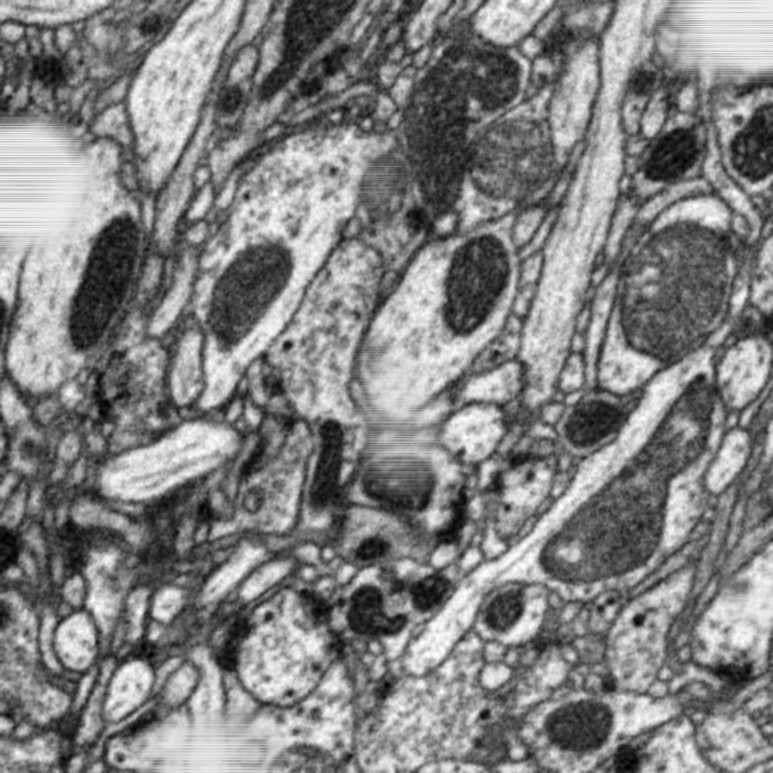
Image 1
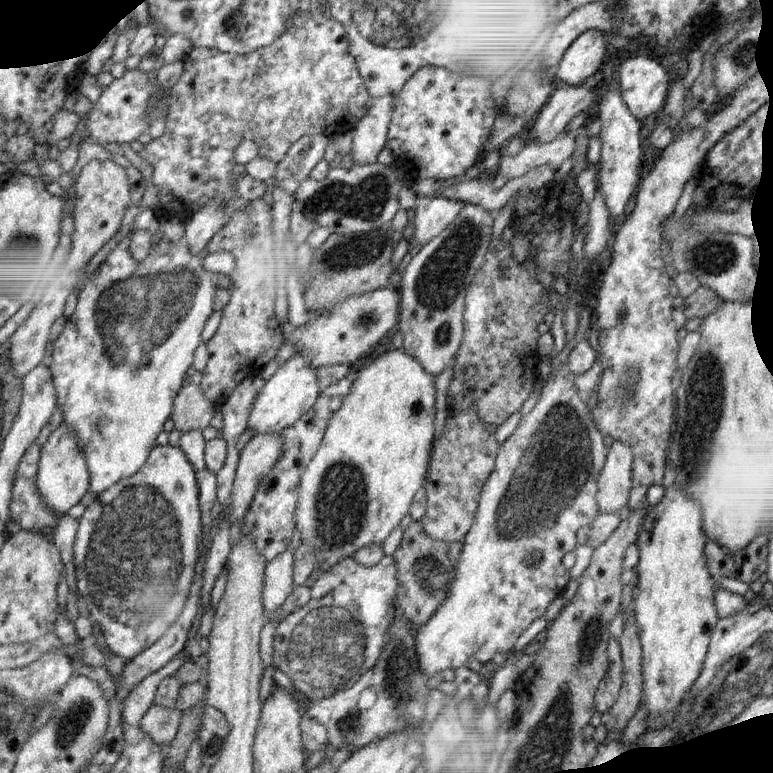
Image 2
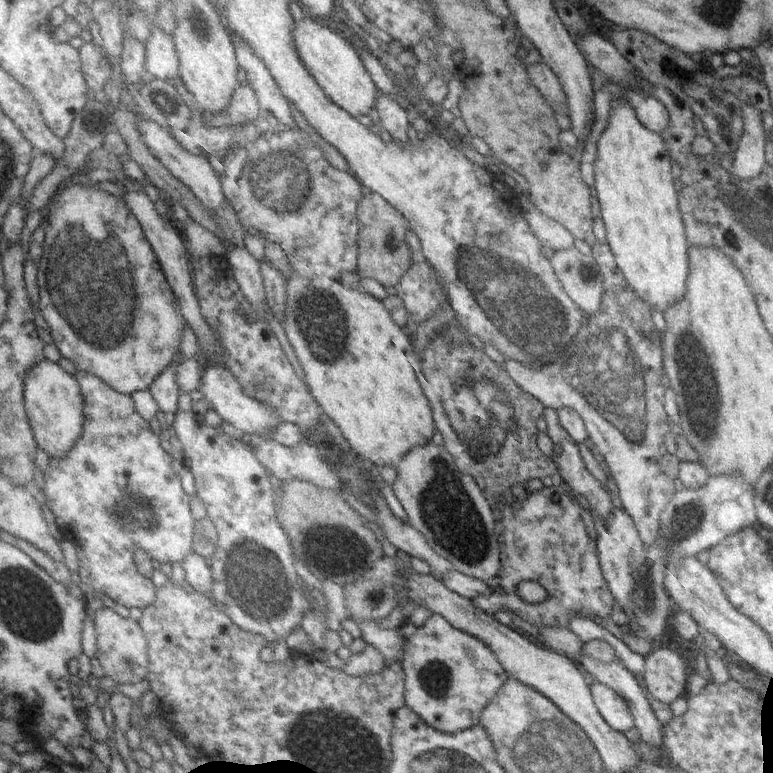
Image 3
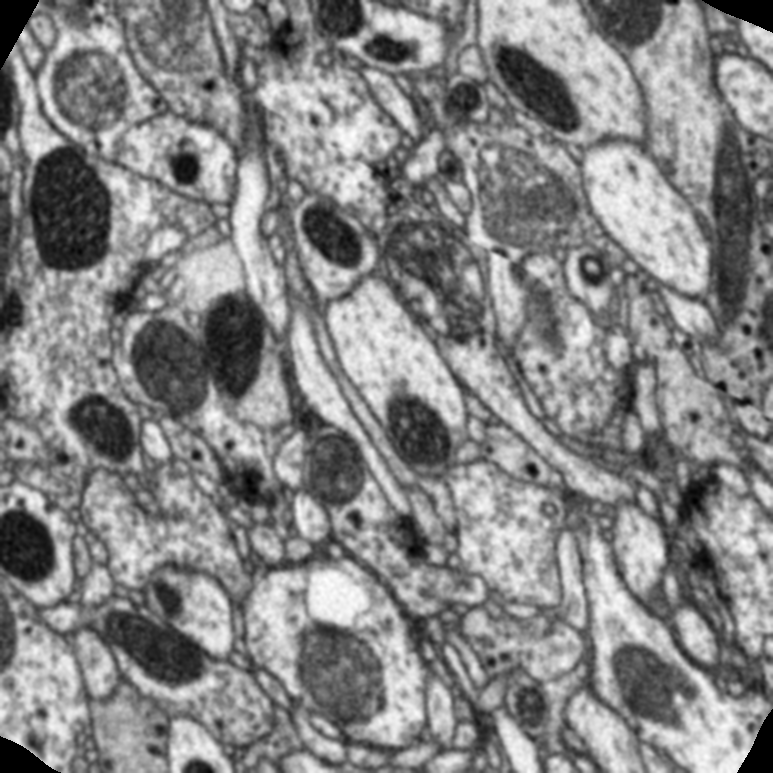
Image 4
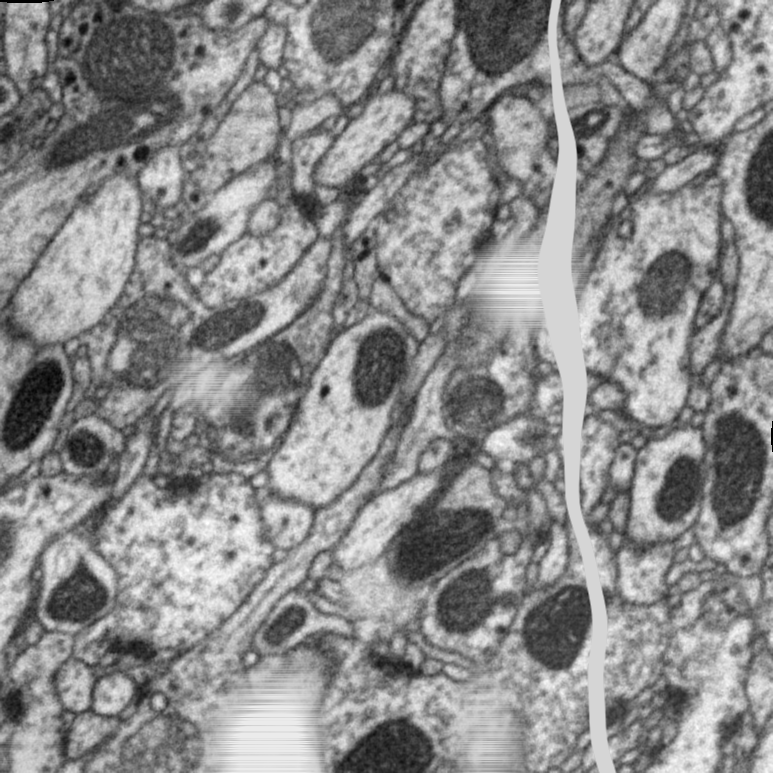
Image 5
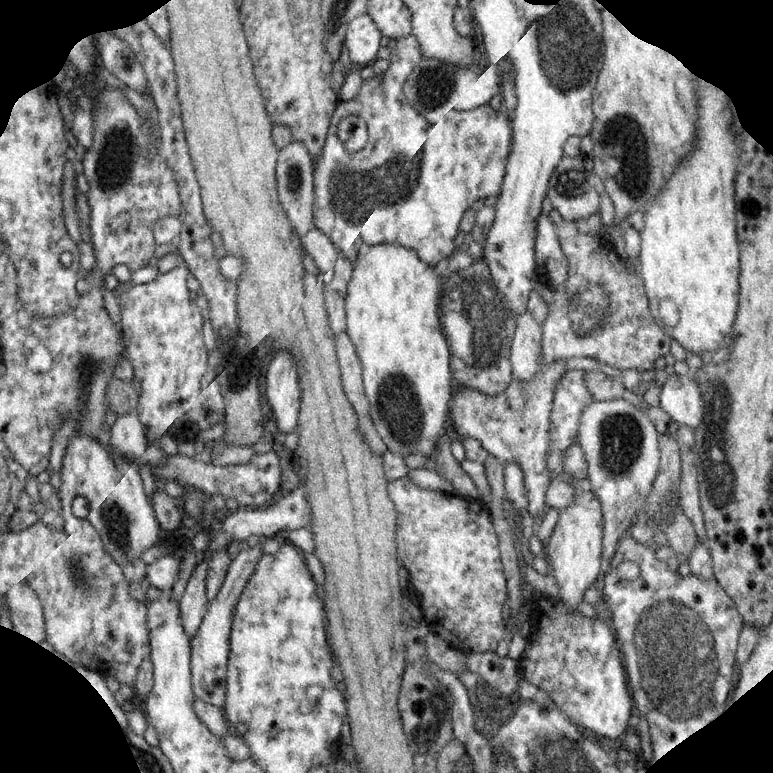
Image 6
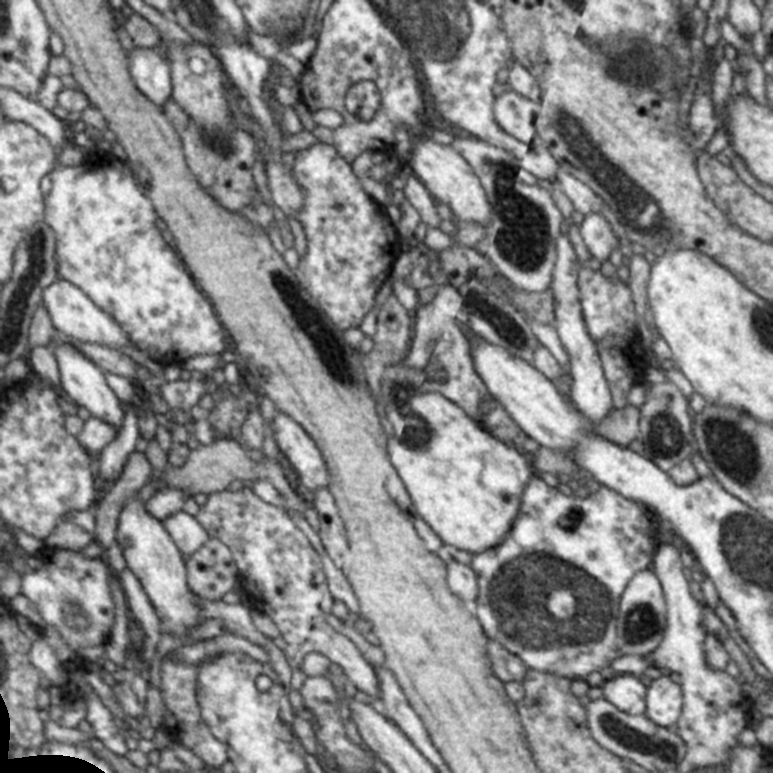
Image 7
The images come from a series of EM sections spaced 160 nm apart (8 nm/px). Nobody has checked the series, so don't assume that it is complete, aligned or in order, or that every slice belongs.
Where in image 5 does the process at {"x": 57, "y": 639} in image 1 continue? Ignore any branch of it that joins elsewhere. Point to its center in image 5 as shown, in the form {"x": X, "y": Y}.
{"x": 75, "y": 682}

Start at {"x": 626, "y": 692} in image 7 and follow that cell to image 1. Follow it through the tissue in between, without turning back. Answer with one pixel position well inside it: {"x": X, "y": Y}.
{"x": 131, "y": 686}

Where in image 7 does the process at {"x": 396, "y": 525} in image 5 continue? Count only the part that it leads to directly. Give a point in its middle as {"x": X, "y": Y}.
{"x": 303, "y": 455}

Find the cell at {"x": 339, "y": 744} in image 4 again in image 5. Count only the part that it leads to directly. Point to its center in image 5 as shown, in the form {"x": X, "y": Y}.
{"x": 705, "y": 346}

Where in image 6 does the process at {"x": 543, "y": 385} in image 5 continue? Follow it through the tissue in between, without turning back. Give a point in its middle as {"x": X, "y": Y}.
{"x": 209, "y": 645}

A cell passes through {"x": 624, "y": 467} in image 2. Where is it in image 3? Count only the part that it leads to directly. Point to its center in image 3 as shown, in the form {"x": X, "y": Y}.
{"x": 578, "y": 274}

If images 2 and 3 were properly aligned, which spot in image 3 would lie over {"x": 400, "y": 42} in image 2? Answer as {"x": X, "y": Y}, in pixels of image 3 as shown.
{"x": 438, "y": 751}

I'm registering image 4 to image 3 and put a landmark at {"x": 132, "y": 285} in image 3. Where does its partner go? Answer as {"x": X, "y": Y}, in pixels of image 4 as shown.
{"x": 354, "y": 633}

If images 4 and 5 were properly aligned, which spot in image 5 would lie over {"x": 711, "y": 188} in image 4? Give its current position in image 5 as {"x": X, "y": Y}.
{"x": 49, "y": 188}

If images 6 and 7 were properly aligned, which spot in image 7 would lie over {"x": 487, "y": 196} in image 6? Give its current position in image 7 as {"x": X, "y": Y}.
{"x": 596, "y": 495}

